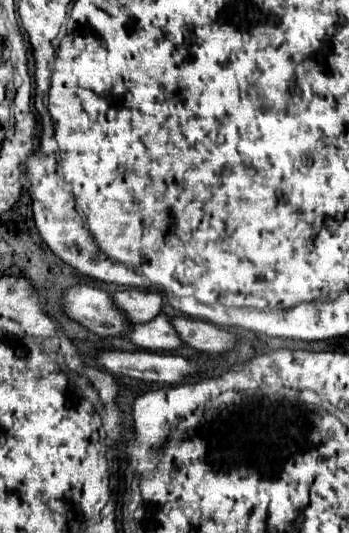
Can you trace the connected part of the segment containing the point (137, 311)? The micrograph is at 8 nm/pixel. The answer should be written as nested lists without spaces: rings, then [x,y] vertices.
[[[128,288],[114,292],[112,300],[114,306],[132,322],[150,322],[162,312],[162,298],[158,292]]]

